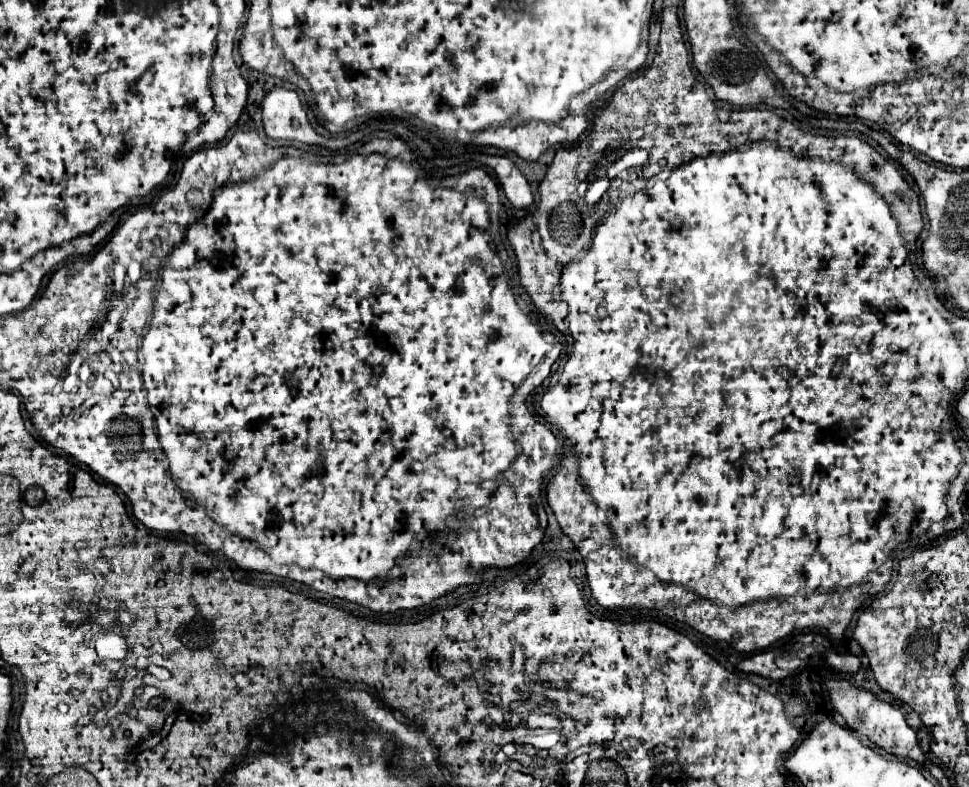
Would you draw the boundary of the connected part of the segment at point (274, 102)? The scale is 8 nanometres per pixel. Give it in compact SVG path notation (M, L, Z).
M275 87L265 95L261 109L263 109L263 129L267 137L301 141L309 145L321 145L325 141L309 125L303 103L295 91Z

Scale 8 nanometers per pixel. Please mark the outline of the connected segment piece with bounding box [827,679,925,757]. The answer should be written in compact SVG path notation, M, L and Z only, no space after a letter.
M829 679L827 687L831 693L831 703L833 703L835 711L839 711L843 715L849 729L867 735L877 747L883 747L887 753L891 753L895 757L925 757L917 743L915 731L905 723L905 717L897 707L893 707L885 701L879 701L869 691L849 685L845 679Z

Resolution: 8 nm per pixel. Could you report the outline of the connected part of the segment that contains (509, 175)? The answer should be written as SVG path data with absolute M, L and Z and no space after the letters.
M485 157L485 167L495 173L497 181L501 183L507 199L515 209L527 209L533 205L531 187L513 161L509 161L507 157Z

